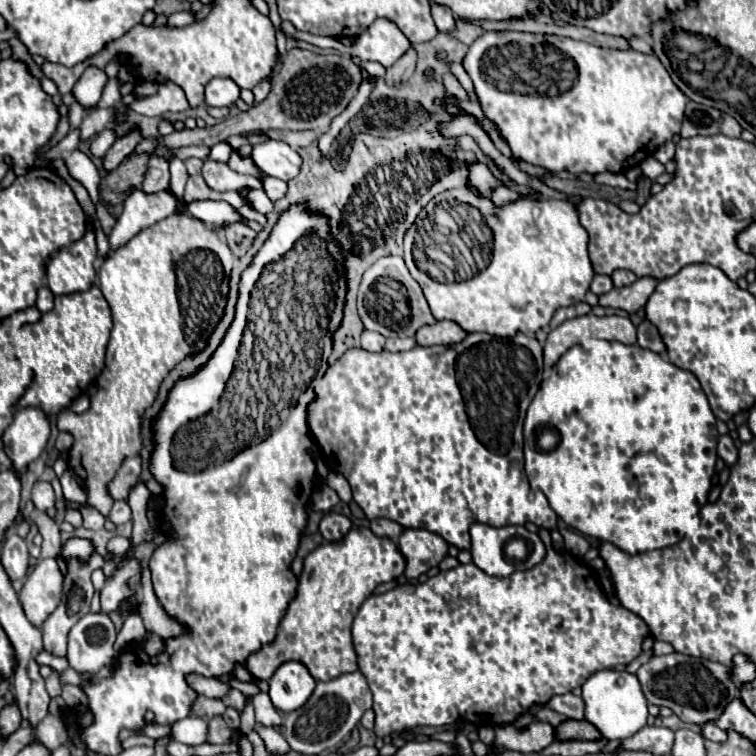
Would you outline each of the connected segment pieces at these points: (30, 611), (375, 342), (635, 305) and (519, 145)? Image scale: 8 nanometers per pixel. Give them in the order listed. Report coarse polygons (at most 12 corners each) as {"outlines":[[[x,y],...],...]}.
{"outlines":[[[43,559],[27,575],[19,601],[41,627],[63,593],[55,559]],[[367,329],[361,333],[365,351],[383,351],[385,337]],[[655,277],[611,289],[599,305],[635,313],[655,291]],[[485,31],[463,67],[513,155],[625,173],[679,133],[655,55]]]}

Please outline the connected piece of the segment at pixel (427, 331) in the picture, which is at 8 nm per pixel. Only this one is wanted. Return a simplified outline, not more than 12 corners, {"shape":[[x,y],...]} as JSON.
{"shape":[[453,321],[417,329],[417,345],[455,345],[467,333]]}

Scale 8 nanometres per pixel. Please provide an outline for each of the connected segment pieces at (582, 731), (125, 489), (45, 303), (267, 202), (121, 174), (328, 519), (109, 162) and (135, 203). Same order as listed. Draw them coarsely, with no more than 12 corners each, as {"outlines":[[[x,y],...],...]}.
{"outlines":[[[567,719],[555,727],[557,741],[599,739],[589,721]],[[141,457],[123,461],[109,483],[113,499],[127,499],[139,483]],[[41,287],[37,309],[47,313],[53,309],[53,293]],[[251,189],[247,199],[259,213],[271,213],[273,201],[262,190]],[[149,153],[125,159],[101,181],[103,199],[117,203],[143,183]],[[325,513],[319,531],[327,541],[339,541],[351,529],[345,515]],[[137,129],[119,137],[103,159],[115,169],[141,141]],[[169,191],[125,201],[109,235],[111,251],[141,229],[173,215],[181,201]]]}

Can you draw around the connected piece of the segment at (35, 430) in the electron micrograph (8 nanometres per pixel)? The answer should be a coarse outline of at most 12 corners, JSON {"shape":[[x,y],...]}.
{"shape":[[19,407],[3,433],[17,469],[37,459],[51,421],[37,407]]}

